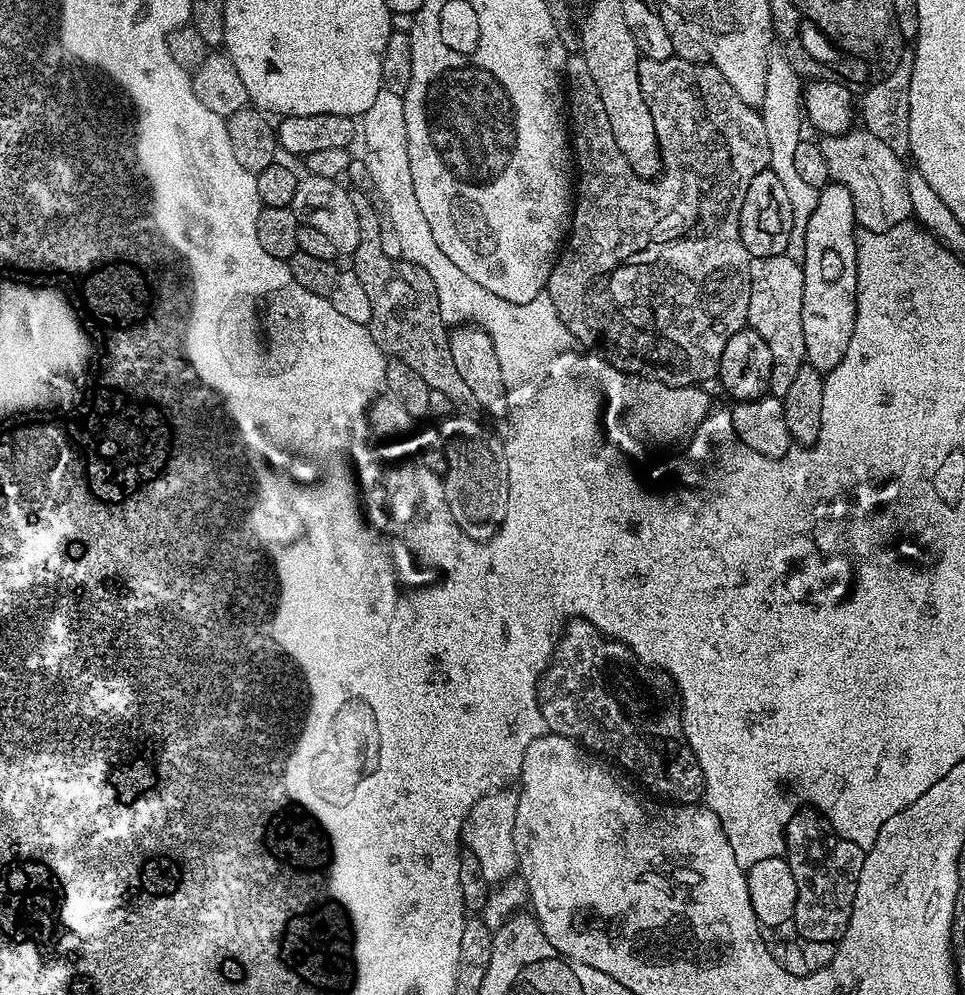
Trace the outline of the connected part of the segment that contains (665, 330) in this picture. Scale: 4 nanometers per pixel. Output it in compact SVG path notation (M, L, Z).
M569 55L568 63L564 65L564 80L566 81L566 120L570 125L570 148L574 153L574 168L578 173L578 179L574 184L572 226L562 245L562 251L557 255L556 265L552 268L546 291L549 298L554 302L554 310L558 314L558 318L562 318L566 330L571 334L573 341L575 341L577 345L583 346L588 350L595 350L605 357L615 358L616 368L628 373L630 376L645 376L648 380L657 380L671 388L691 388L693 386L703 385L705 383L703 380L708 380L711 376L713 379L713 377L719 373L722 350L726 350L726 342L730 338L734 338L736 332L741 332L748 322L748 311L750 310L750 257L746 250L746 246L740 237L740 215L742 214L742 202L746 198L746 186L750 186L750 181L754 178L754 174L758 174L768 168L768 163L770 162L770 142L766 142L766 126L762 122L759 111L751 108L746 102L742 102L742 98L738 98L738 94L734 94L733 88L730 87L730 82L726 82L726 78L722 78L722 74L716 69L715 64L711 62L707 64L695 64L694 62L680 60L676 56L671 56L668 60L641 59L640 65L638 66L638 78L642 82L642 98L646 98L646 106L650 106L650 118L654 118L654 130L658 134L658 142L660 143L660 163L662 165L662 171L660 175L655 178L639 176L626 162L624 155L618 150L618 146L614 142L614 134L610 130L610 122L606 118L606 110L602 106L599 94L596 93L594 78L590 78L590 70L586 66L583 55Z

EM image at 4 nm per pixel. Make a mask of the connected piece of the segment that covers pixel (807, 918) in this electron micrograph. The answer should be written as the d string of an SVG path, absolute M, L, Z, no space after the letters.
M801 810L793 814L784 831L784 851L794 874L794 886L798 886L798 898L794 906L791 923L796 924L796 932L801 941L837 943L844 937L848 919L854 906L854 894L858 878L862 874L865 849L854 846L854 842L844 840L832 829L832 825L815 810Z

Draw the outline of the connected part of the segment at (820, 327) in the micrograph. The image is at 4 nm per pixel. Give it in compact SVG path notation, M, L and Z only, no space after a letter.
M829 183L827 188L820 189L818 206L814 206L814 214L804 227L804 251L802 253L804 270L804 289L802 290L802 334L806 338L805 361L818 371L827 374L842 362L842 354L846 354L846 346L850 346L850 338L854 335L856 321L856 294L858 291L858 225L854 214L854 198L850 198L850 190L840 184Z

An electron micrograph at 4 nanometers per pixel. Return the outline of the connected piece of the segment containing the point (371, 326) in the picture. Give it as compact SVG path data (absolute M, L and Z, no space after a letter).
M358 190L352 192L354 214L358 214L360 219L360 237L358 246L351 254L350 268L358 274L358 282L362 282L366 295L370 297L370 322L366 326L368 331L384 351L385 357L406 362L406 366L417 372L428 388L438 394L446 394L453 409L461 417L479 417L481 411L478 401L454 366L448 341L450 328L439 316L438 294L435 293L433 279L426 274L426 270L422 270L422 266L414 266L414 263L403 258L386 256L380 241L382 220L377 205L369 200Z

